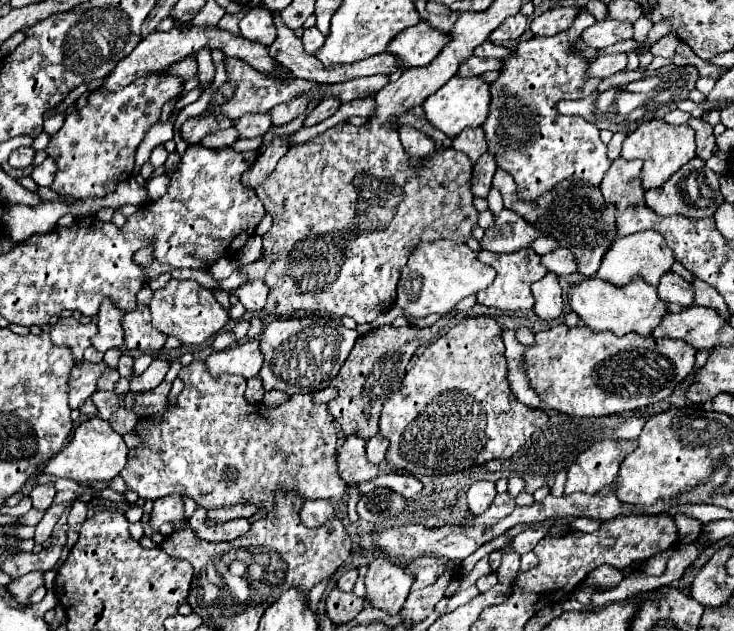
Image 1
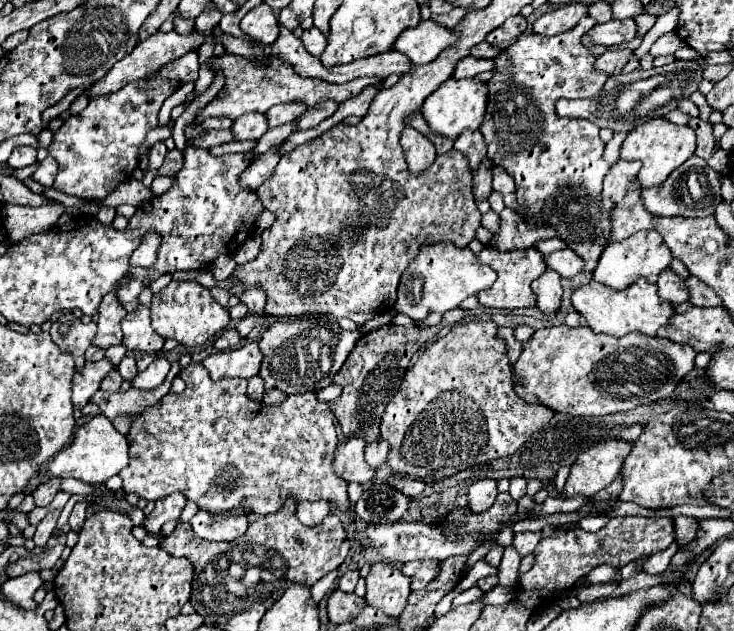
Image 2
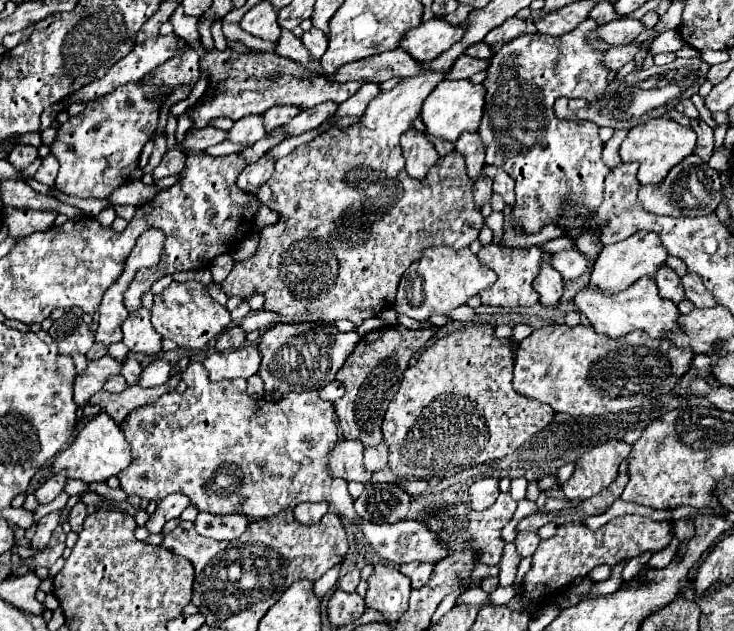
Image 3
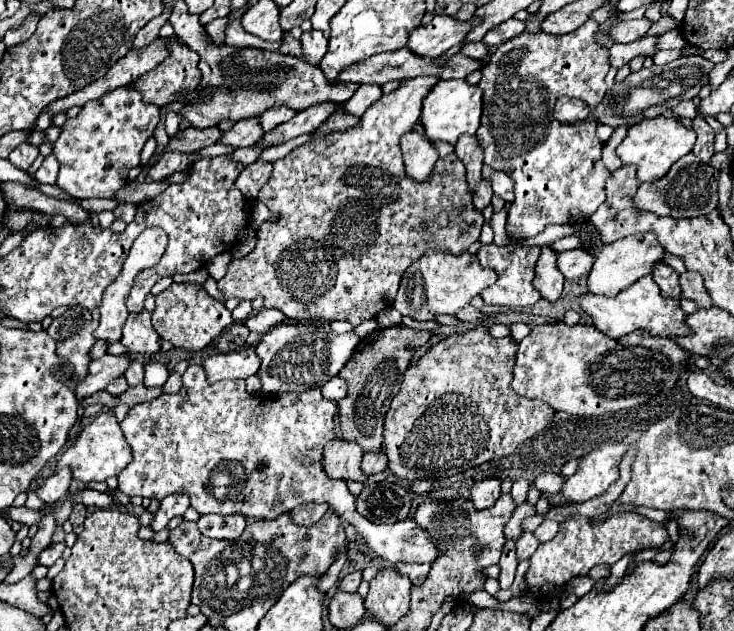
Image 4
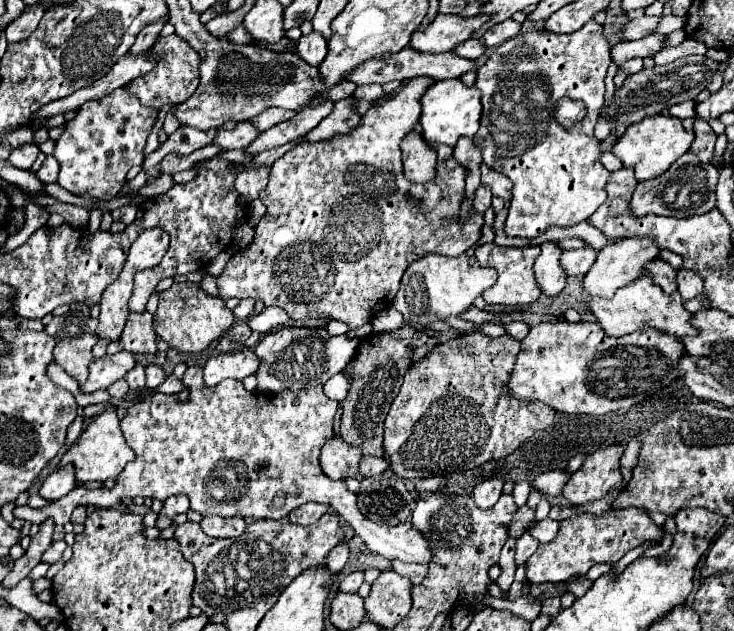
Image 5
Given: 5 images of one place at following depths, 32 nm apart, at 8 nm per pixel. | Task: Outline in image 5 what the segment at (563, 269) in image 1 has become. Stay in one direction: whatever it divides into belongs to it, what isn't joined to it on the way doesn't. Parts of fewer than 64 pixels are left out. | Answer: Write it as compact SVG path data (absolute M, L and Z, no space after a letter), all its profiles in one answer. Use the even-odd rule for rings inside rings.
M586 246L586 248L580 248L580 250L562 252L560 266L564 268L564 272L568 276L584 276L590 270L590 266L594 264L594 260L596 260L594 248Z

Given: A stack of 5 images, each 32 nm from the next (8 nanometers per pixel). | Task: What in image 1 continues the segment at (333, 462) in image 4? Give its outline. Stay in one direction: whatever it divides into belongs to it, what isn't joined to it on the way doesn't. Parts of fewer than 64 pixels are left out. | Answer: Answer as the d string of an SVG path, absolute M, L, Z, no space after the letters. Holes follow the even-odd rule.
M348 436L338 450L338 472L348 484L360 484L378 476L380 466L374 466L366 458L364 440L360 436Z

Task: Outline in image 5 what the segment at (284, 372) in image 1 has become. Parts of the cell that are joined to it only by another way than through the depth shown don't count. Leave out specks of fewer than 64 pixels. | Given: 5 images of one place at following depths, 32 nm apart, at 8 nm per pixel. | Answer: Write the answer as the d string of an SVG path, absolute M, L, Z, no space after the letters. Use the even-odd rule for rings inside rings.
M282 326L274 332L268 332L254 348L256 356L260 358L260 368L256 372L258 392L278 394L288 388L298 392L316 384L326 384L334 374L346 368L358 348L358 342L358 338L350 338L346 334L330 336L324 326Z

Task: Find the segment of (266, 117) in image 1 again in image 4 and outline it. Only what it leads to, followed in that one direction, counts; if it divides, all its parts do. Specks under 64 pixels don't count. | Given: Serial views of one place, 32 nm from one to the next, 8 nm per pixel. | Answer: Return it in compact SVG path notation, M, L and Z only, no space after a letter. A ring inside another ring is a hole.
M248 118L248 120L238 120L232 126L232 130L224 132L220 142L244 148L244 146L254 146L260 140L262 134L264 134L264 130L260 128L260 120L258 118Z

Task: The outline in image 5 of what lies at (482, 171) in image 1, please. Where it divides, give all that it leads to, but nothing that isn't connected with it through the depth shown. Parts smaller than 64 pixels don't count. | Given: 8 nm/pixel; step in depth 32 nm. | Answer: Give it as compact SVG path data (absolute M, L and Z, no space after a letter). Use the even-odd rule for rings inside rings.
M480 184L474 194L474 210L478 214L484 214L490 208L490 200L492 200L492 192L488 192L488 186Z

